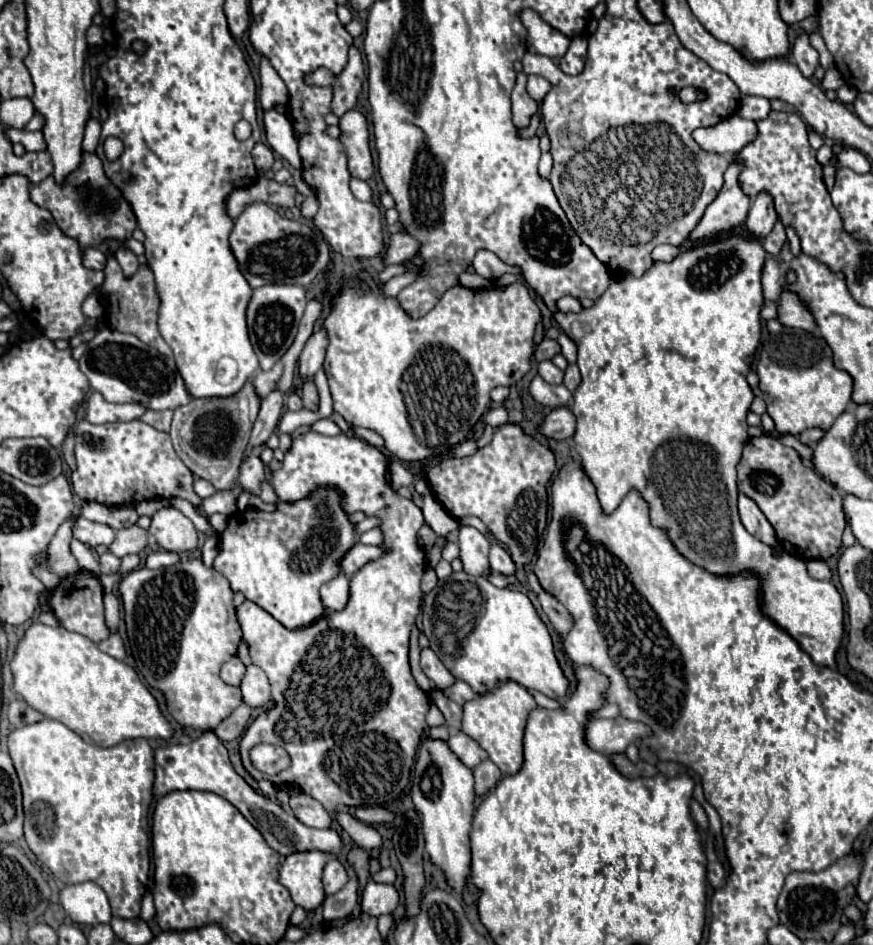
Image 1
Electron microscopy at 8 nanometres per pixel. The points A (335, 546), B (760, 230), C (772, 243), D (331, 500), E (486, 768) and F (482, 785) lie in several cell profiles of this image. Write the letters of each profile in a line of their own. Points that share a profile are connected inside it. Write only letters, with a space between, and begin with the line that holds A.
A D
B
C
E F

